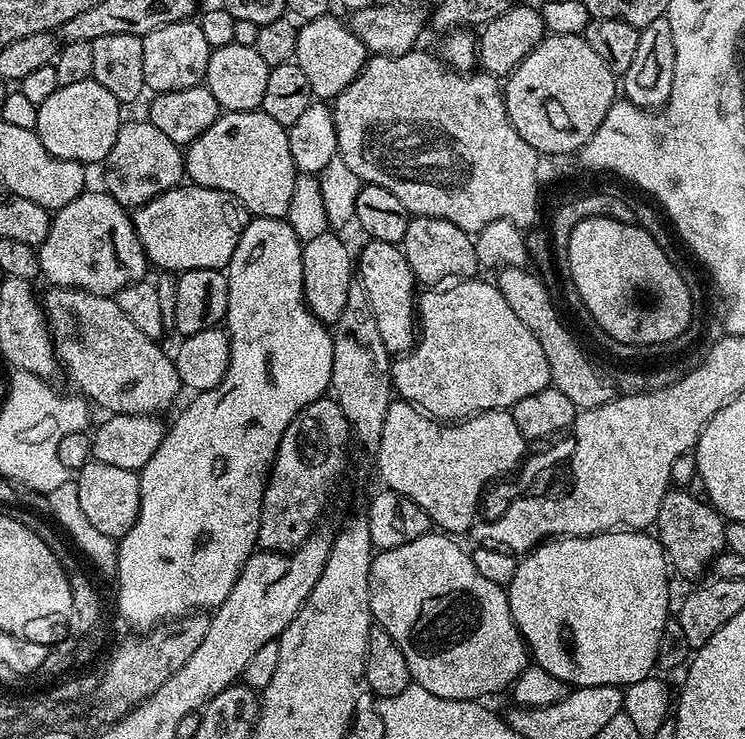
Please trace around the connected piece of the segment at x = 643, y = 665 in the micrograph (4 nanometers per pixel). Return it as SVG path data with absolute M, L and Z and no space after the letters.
M613 530L599 532L596 536L566 536L553 538L543 544L536 545L517 563L514 578L508 585L508 601L510 602L510 614L518 626L524 643L528 645L531 659L542 670L554 674L554 678L562 678L572 688L589 688L590 686L627 686L632 683L651 677L657 667L659 646L664 639L664 630L670 623L668 617L668 576L670 577L670 565L664 554L664 547L660 545L655 535L644 530Z

